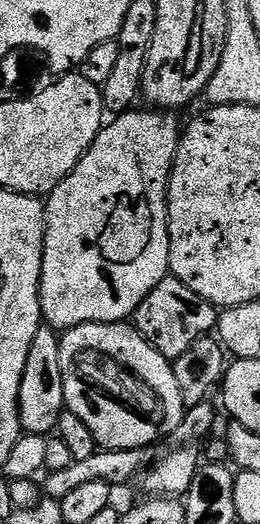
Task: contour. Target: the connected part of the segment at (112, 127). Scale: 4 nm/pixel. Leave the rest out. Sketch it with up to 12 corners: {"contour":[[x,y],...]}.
{"contour":[[119,113],[44,210],[49,328],[169,279],[181,129]]}

